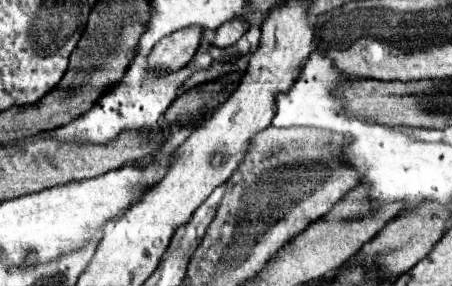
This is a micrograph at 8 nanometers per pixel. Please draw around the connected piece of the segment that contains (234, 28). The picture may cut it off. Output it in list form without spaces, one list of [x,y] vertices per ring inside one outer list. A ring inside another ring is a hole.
[[[232,19],[232,21],[224,23],[222,27],[218,27],[218,31],[216,31],[216,39],[214,39],[212,45],[220,47],[220,49],[232,47],[232,45],[244,35],[246,29],[248,29],[248,25],[244,25],[244,23],[240,23],[240,21]]]

